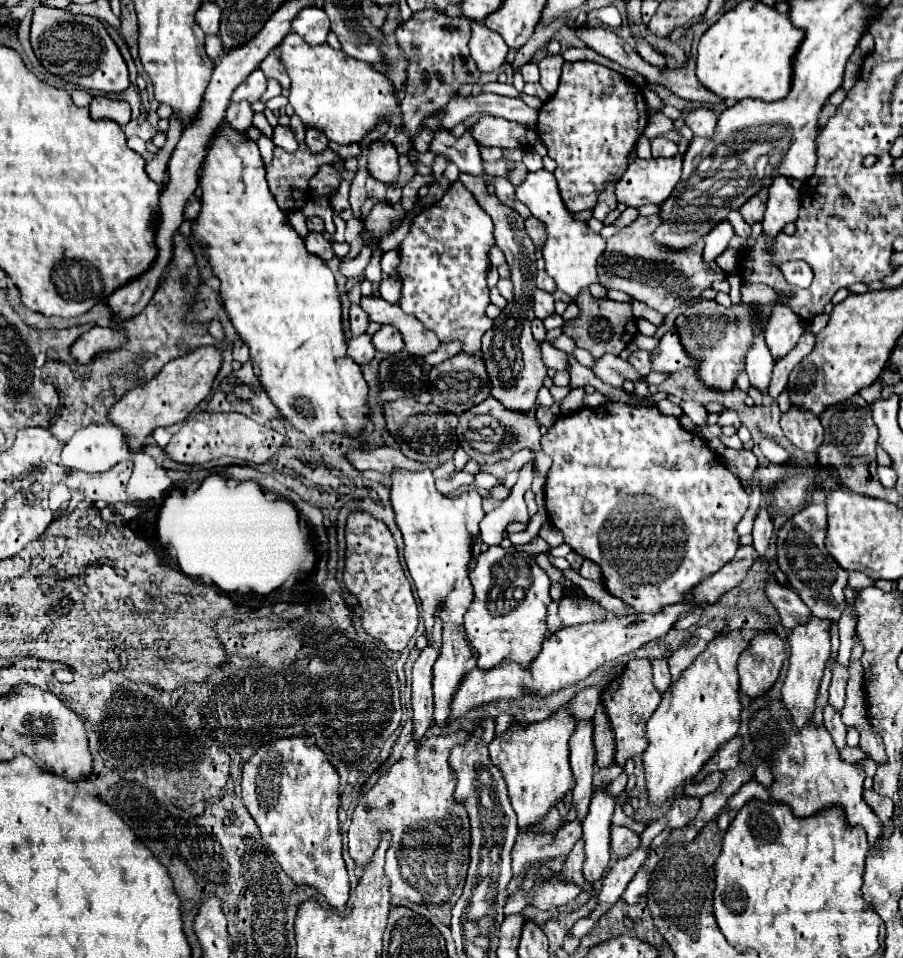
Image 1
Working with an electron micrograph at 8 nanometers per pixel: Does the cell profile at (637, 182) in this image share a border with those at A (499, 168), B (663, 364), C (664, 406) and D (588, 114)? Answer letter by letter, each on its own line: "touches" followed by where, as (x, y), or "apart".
A: apart
B: apart
C: apart
D: touches (624, 173)

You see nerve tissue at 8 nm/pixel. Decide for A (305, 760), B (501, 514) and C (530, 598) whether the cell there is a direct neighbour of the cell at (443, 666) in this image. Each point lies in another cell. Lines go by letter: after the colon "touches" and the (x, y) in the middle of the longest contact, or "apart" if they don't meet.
A: apart
B: touches (479, 524)
C: touches (464, 617)

